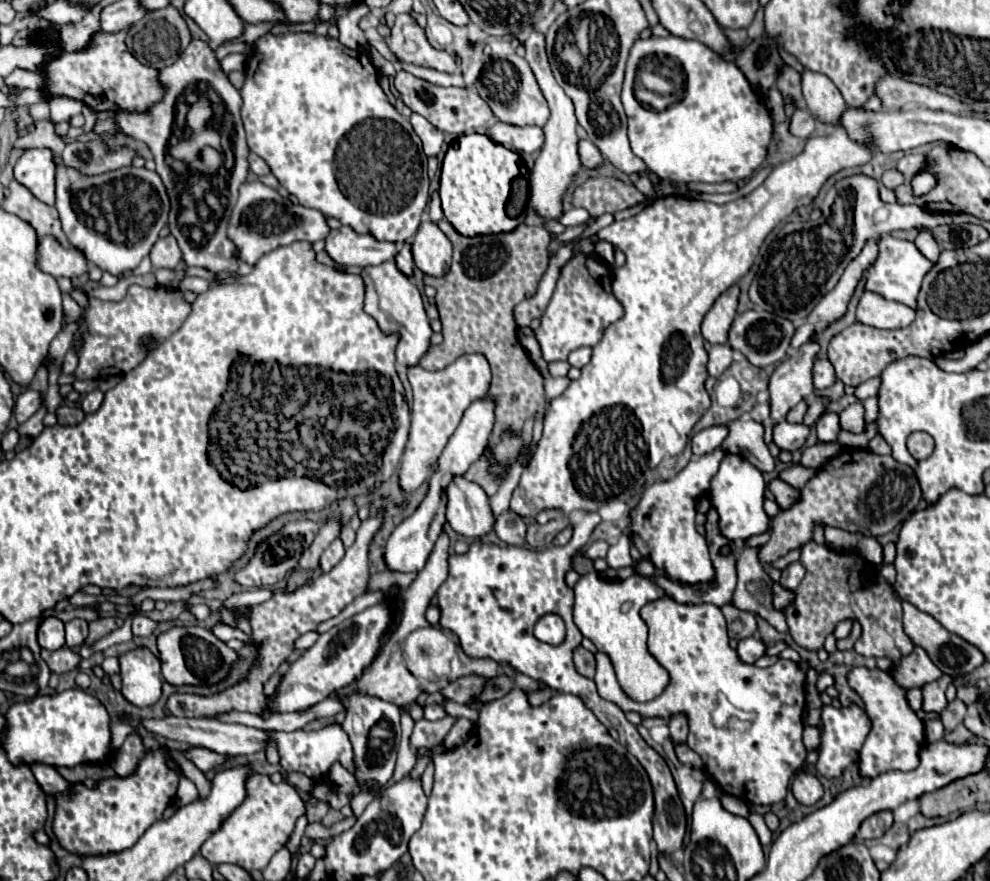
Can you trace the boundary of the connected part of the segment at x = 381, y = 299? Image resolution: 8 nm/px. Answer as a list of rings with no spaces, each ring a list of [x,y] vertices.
[[[384,262],[380,266],[368,266],[362,270],[362,278],[366,284],[366,306],[364,310],[378,322],[378,326],[384,332],[398,332],[400,334],[400,342],[396,348],[396,358],[402,366],[410,368],[410,366],[418,366],[420,358],[426,356],[426,352],[430,350],[430,338],[432,338],[432,328],[430,328],[430,320],[424,312],[422,306],[422,296],[416,290],[416,286],[408,280],[408,276],[404,276],[396,262]]]

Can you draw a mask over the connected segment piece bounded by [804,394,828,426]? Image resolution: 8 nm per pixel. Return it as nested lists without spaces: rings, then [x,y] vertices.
[[[808,396],[808,412],[806,412],[806,416],[804,416],[804,424],[806,426],[812,426],[816,420],[818,420],[818,416],[824,412],[824,408],[826,408],[826,398],[818,398],[818,396]]]

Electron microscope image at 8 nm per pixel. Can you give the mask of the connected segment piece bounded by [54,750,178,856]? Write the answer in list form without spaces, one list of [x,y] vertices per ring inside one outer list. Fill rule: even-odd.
[[[166,750],[148,752],[130,778],[98,782],[96,790],[88,790],[84,784],[74,784],[68,794],[58,794],[54,832],[60,844],[78,856],[110,854],[134,846],[138,838],[162,818],[172,796],[176,796],[178,776],[166,766],[166,756]]]

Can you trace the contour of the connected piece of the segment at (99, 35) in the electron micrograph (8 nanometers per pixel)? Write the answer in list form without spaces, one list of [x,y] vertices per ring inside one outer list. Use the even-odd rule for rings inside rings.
[[[102,28],[92,34],[88,44],[80,50],[64,50],[62,40],[56,32],[38,32],[34,42],[36,44],[56,44],[58,50],[50,56],[42,66],[44,76],[44,98],[54,96],[68,96],[74,100],[84,102],[94,112],[114,110],[114,112],[148,112],[156,102],[160,102],[166,94],[166,88],[158,82],[158,70],[142,64],[136,56],[128,52],[126,46],[128,28],[120,32],[104,32]]]

